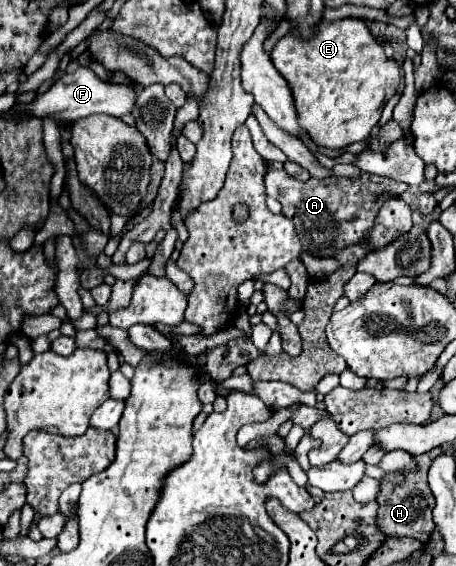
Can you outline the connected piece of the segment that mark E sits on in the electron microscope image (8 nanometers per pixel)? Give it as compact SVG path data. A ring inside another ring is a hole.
M353 17L337 21L321 19L321 23L317 23L317 27L313 29L311 37L303 37L297 31L289 31L273 47L271 61L275 69L287 79L293 91L295 107L299 113L299 125L305 127L305 131L311 135L311 139L317 145L329 149L339 149L349 143L367 139L371 129L379 123L385 103L397 93L401 81L399 63L383 53L383 49L377 45L375 37L371 35L367 23L363 19L353 19Z

